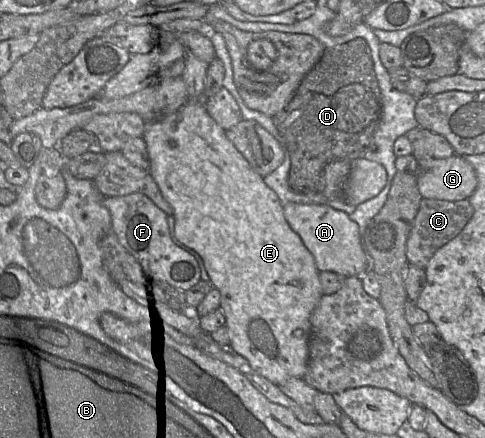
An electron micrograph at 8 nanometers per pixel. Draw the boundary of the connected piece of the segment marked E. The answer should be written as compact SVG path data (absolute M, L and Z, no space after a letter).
M190 99L177 111L158 120L145 123L142 138L146 143L150 159L149 173L157 183L163 197L174 209L176 238L202 257L212 286L220 292L220 310L226 317L225 325L229 332L232 348L247 359L254 371L274 384L283 383L290 378L303 378L309 359L310 316L324 294L319 280L320 271L316 267L314 257L300 236L292 230L286 221L283 205L277 194L265 184L263 178L253 170L243 155L229 141L226 131L209 115L203 99Z

